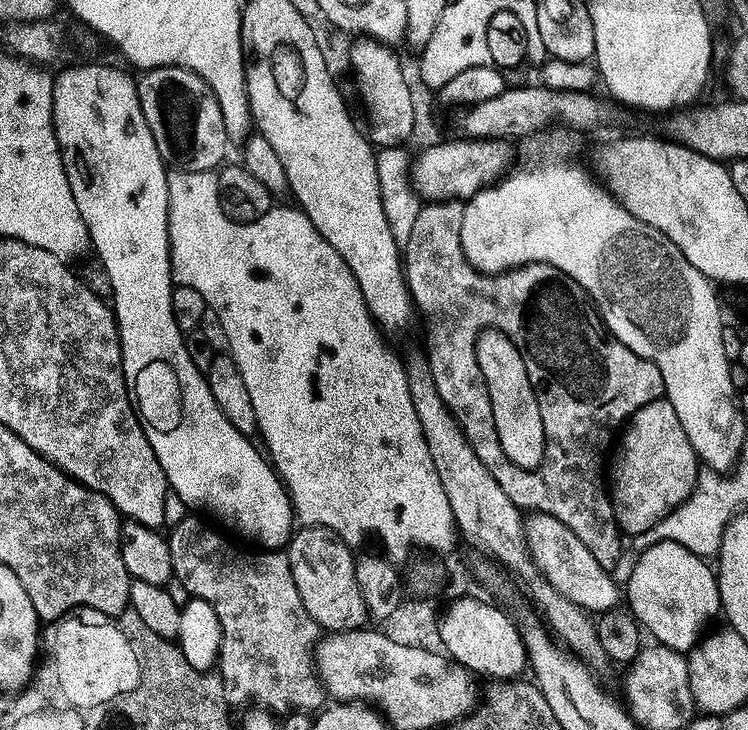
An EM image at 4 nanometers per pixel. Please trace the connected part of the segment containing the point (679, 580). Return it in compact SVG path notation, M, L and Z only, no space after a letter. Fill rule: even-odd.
M663 540L639 555L628 576L628 588L626 584L627 607L655 643L687 653L697 647L707 624L721 611L717 573L705 557L694 555L686 546L678 546L678 542Z

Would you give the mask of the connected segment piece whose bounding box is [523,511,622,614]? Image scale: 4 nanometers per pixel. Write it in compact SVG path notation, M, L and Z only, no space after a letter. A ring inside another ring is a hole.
M535 511L525 515L523 519L528 552L540 575L550 582L550 586L554 586L554 590L558 590L564 598L589 614L613 611L619 605L616 604L619 600L621 603L622 588L621 585L620 588L616 585L613 573L603 568L598 558L590 554L585 543L570 530L570 527L550 514Z

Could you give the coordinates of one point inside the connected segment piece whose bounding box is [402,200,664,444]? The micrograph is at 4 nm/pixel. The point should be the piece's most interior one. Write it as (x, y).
(579, 373)

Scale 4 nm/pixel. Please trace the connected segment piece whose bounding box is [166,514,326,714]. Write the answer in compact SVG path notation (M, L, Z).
M188 514L192 516L184 516L172 528L172 533L167 533L166 539L168 549L170 550L170 566L175 583L180 583L182 587L188 591L189 597L201 600L202 602L210 602L210 606L214 606L214 614L218 614L218 622L220 623L220 655L218 657L218 671L222 682L224 683L224 699L229 705L244 704L243 706L259 706L267 709L273 714L287 714L289 712L306 712L315 713L317 710L323 709L326 704L326 693L323 684L320 683L320 675L316 673L316 661L314 653L316 651L316 642L322 635L322 629L319 624L314 622L314 618L310 618L310 614L306 610L306 606L302 606L302 597L298 595L298 586L294 586L294 574L290 570L290 562L288 561L288 553L284 550L252 550L256 552L243 552L236 544L231 544L227 540L229 537L223 531L215 532L211 528L211 523L203 524L199 520L201 517L196 514Z

